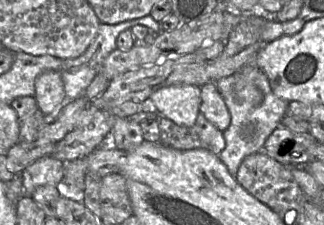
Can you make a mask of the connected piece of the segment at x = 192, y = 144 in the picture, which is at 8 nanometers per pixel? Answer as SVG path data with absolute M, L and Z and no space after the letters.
M203 114L191 127L179 126L163 116L158 118L159 142L177 150L205 149L219 155L225 148L223 132L206 120Z

